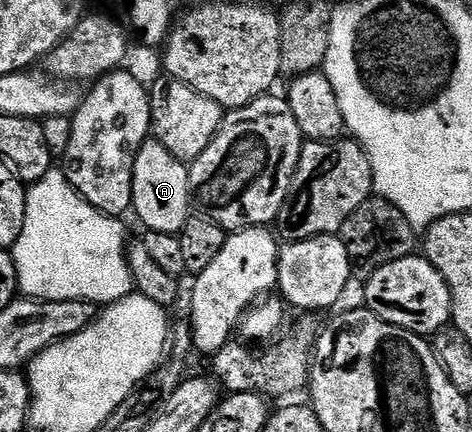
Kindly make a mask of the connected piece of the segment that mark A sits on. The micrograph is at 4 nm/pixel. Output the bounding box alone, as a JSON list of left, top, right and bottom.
[132,140,192,235]

